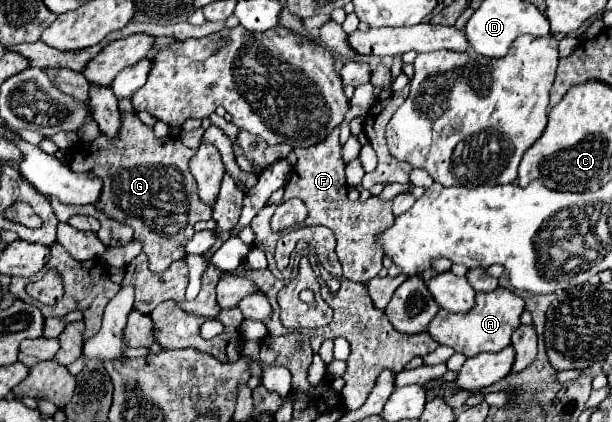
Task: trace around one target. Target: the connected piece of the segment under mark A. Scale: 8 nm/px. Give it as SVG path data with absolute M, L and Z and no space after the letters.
M498 287L490 293L478 293L476 307L470 313L456 315L448 313L446 309L440 309L440 313L430 321L428 333L440 345L448 345L458 353L464 353L466 357L478 355L482 351L502 351L504 347L510 345L510 337L514 329L520 325L522 311L524 311L524 301L512 291Z

